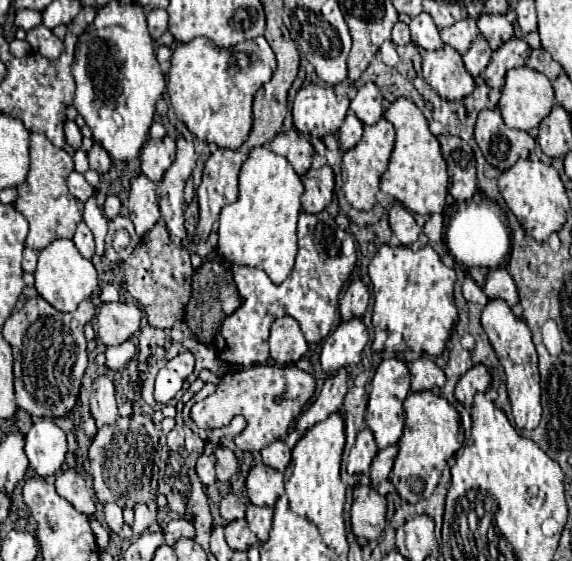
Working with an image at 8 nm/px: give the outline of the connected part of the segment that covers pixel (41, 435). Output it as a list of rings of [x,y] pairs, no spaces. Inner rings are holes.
[[[39,419],[25,437],[25,453],[29,467],[39,477],[55,475],[63,467],[67,453],[63,429],[59,429],[51,419]]]

